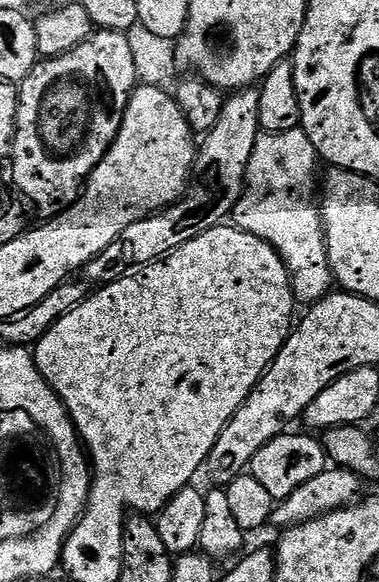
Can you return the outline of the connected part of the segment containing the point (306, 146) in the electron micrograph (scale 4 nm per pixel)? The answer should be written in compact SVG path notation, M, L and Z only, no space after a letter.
M303 129L286 133L263 132L256 138L244 192L230 216L235 226L241 227L246 233L254 233L254 237L262 237L262 241L266 241L280 254L292 277L292 292L304 305L319 303L334 287L328 260L328 240L324 238L324 222L320 216L320 208L316 204L318 199L316 163L318 164L316 150Z

